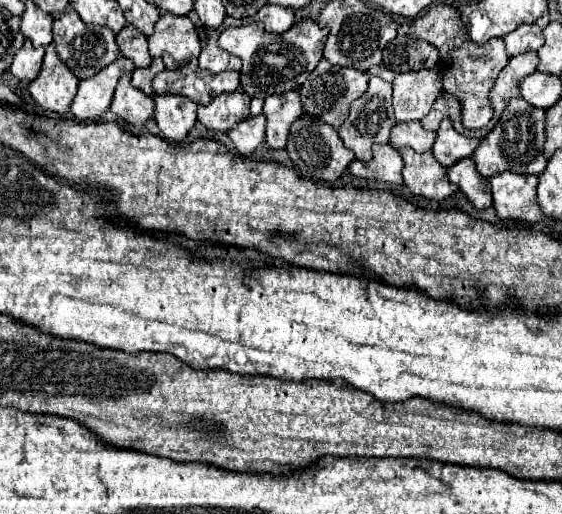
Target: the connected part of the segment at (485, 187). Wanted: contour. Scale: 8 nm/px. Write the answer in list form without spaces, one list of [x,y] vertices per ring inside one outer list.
[[[461,159],[455,165],[447,169],[449,179],[461,187],[461,191],[467,195],[467,199],[477,207],[477,209],[487,209],[493,203],[491,189],[489,189],[489,179],[477,173],[473,159]]]

